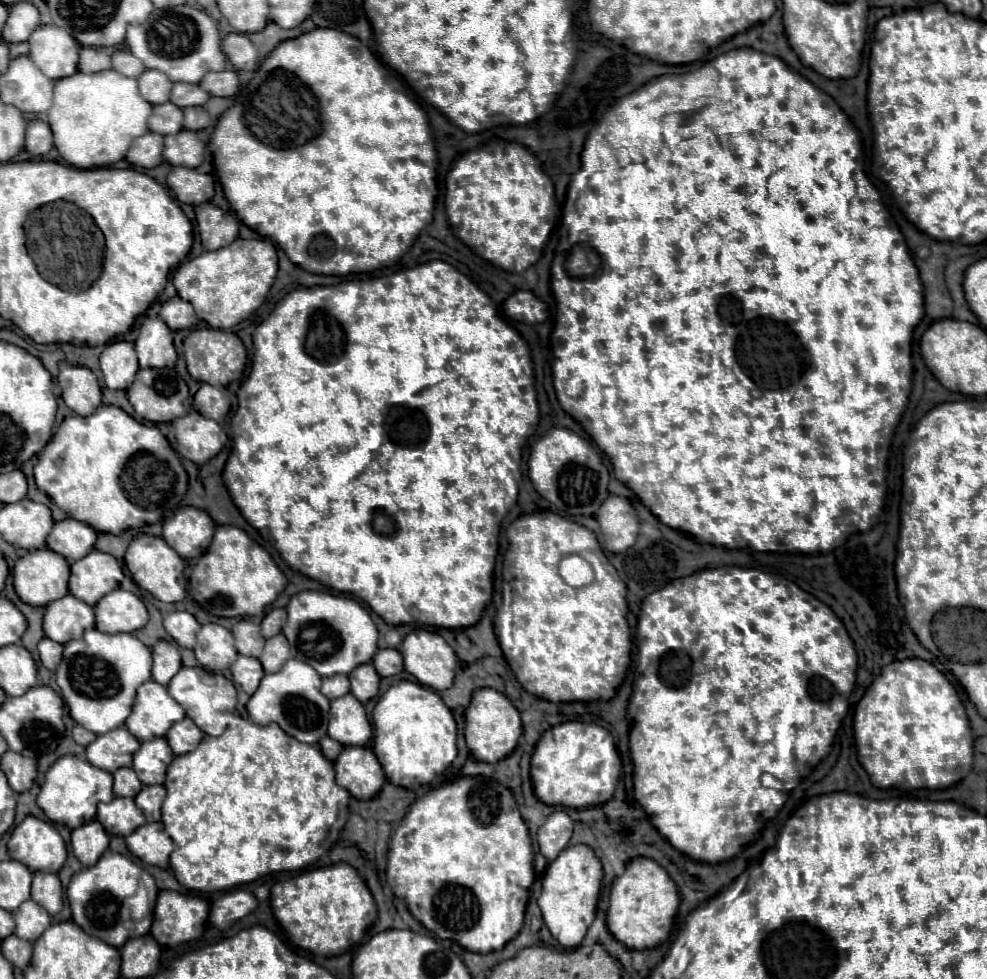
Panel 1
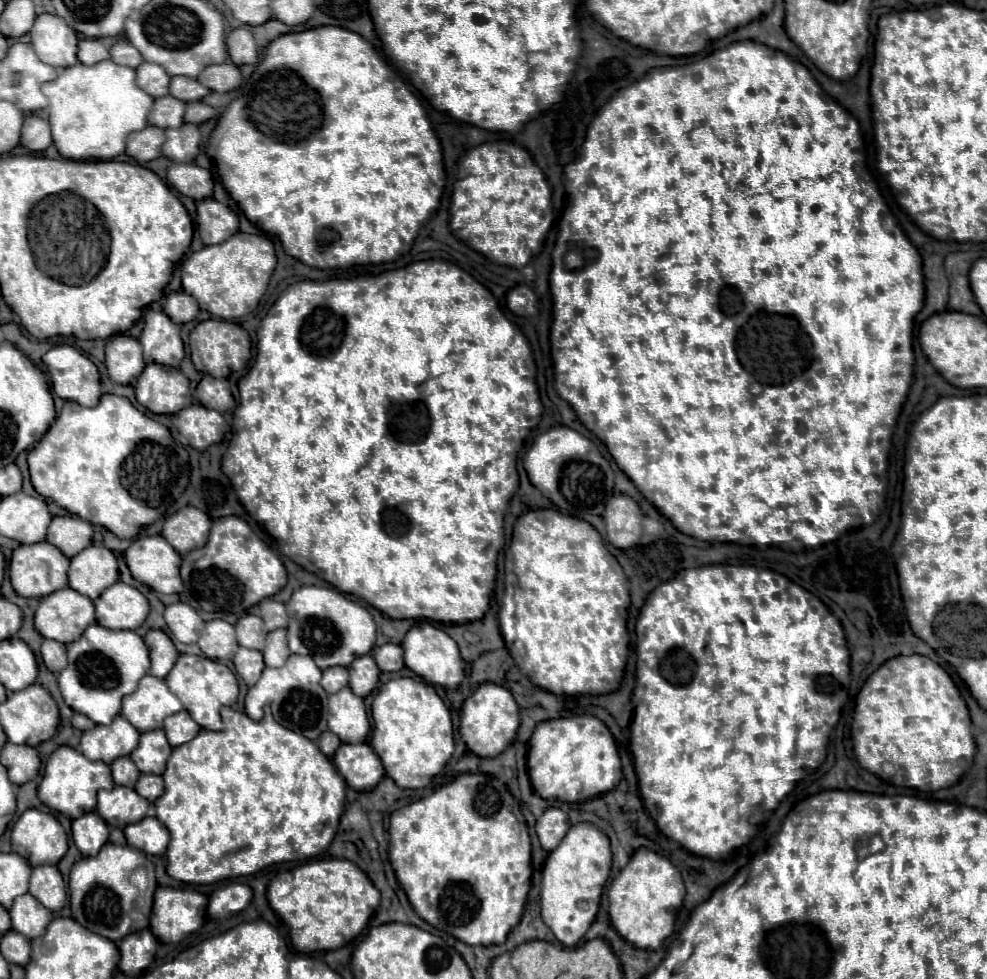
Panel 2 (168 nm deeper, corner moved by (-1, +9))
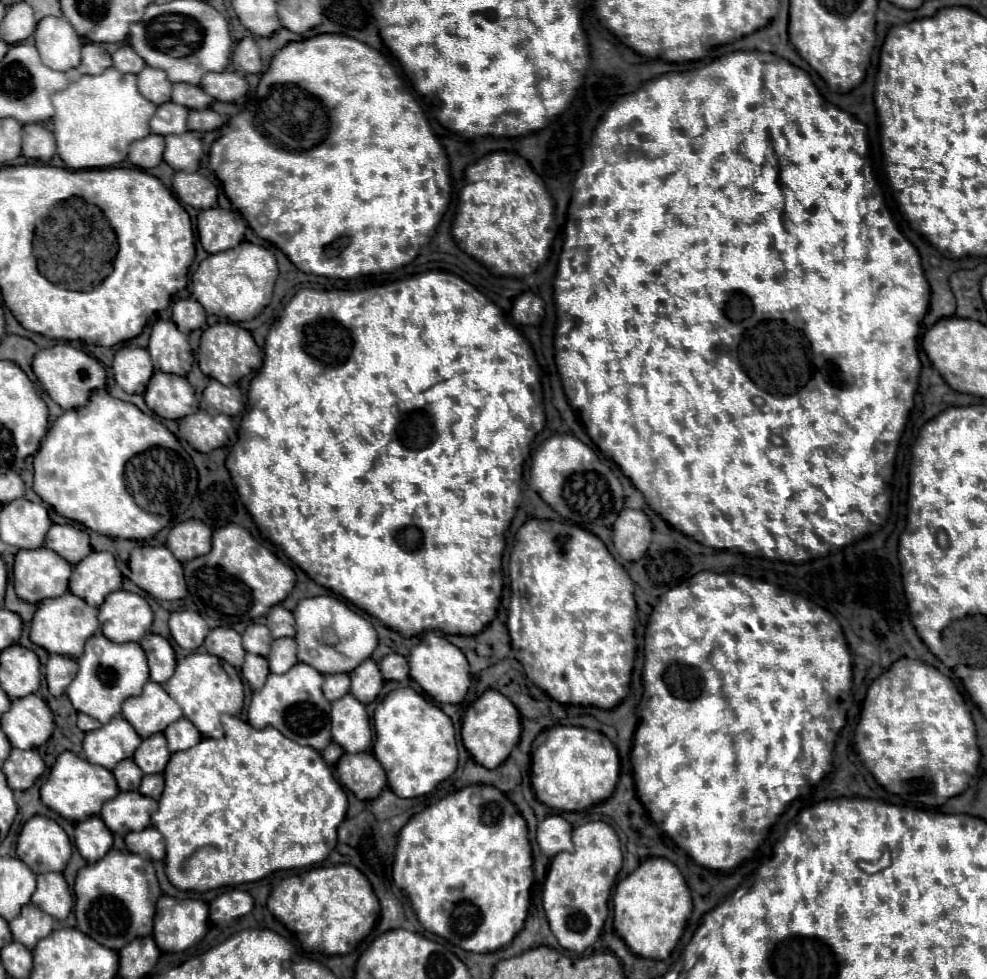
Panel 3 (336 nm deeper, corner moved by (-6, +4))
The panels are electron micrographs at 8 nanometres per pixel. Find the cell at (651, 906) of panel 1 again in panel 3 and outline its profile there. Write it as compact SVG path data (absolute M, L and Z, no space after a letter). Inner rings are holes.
M650 857L616 885L614 929L632 953L646 959L666 959L682 937L692 913L692 897L678 867L664 857Z

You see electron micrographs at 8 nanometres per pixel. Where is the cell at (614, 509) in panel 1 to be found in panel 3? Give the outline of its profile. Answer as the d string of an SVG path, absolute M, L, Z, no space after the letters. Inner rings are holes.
M626 507L624 511L620 511L616 523L612 525L612 539L622 559L642 559L652 539L652 523L648 515L644 511Z

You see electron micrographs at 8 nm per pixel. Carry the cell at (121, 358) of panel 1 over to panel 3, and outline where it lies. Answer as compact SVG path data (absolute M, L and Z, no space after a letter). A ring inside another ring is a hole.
M122 347L114 355L112 363L114 379L126 393L144 393L148 379L152 377L152 359L142 347Z

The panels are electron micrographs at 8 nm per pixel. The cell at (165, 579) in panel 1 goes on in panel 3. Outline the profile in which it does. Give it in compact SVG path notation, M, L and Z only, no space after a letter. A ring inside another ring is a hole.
M166 545L136 547L128 559L132 581L154 599L184 599L188 589L180 561Z

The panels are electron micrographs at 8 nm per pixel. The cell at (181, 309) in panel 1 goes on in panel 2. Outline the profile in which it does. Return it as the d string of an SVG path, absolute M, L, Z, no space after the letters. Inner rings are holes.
M171 292L165 302L163 302L163 312L175 322L175 324L185 324L197 318L199 306L195 298L191 298L185 292Z

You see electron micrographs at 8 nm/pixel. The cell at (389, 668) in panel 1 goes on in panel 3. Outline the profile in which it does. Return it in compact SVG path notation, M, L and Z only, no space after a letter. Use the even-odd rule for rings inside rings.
M390 653L380 661L380 671L384 679L394 679L394 681L404 681L408 679L408 661L406 657L398 653Z

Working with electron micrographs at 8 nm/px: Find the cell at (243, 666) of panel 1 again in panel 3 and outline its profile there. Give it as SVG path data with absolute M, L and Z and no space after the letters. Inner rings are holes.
M246 655L246 661L242 665L242 677L250 683L252 689L260 689L266 683L268 677L268 661L260 655Z

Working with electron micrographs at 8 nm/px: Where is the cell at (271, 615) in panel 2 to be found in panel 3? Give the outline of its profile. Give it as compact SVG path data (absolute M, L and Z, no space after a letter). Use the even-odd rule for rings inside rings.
M276 605L266 615L266 625L272 631L272 637L294 637L294 617L282 605Z

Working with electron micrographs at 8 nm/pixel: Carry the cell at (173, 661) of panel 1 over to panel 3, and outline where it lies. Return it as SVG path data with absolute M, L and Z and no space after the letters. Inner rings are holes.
M156 633L144 635L140 645L142 645L142 649L146 651L146 657L148 657L150 679L164 685L172 677L172 671L176 667L176 655L174 655L172 645L168 643L168 639L164 639Z

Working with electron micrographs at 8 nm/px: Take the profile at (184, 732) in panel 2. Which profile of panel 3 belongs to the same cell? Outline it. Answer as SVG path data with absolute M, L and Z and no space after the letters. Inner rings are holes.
M184 717L178 719L176 723L168 725L166 731L164 731L164 735L166 735L166 739L168 739L168 749L170 749L172 753L190 749L190 747L194 747L196 743L202 741L200 731L198 731L188 719L184 719Z

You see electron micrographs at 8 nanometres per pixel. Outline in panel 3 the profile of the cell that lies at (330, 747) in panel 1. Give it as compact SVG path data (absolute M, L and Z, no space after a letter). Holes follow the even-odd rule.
M332 741L332 743L322 751L322 757L326 759L326 763L328 763L328 765L336 765L342 753L344 753L344 751L342 751L342 747L340 747L338 743L334 743L334 741Z

